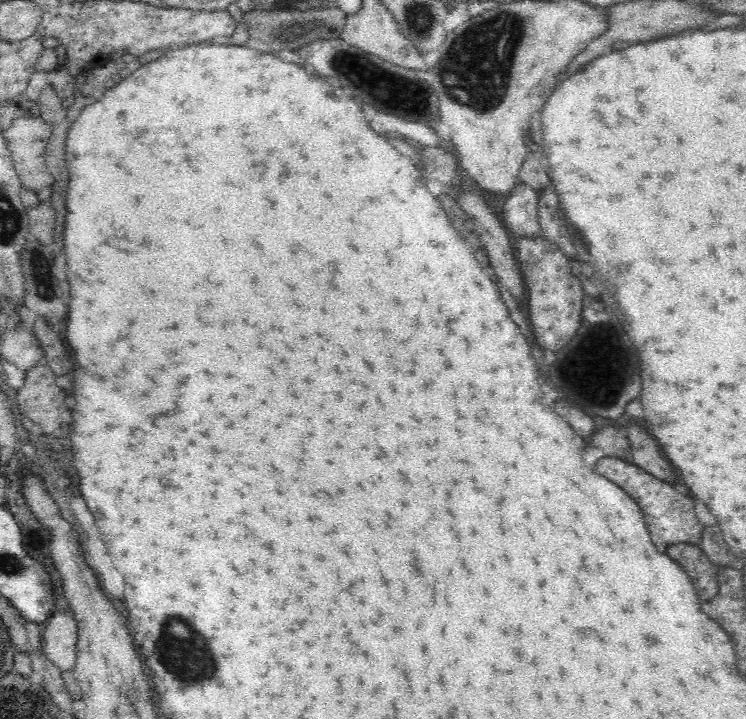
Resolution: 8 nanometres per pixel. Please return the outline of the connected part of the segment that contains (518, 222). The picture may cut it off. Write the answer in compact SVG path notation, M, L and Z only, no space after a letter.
M521 183L512 188L503 206L506 228L518 236L541 236L539 223L539 192Z

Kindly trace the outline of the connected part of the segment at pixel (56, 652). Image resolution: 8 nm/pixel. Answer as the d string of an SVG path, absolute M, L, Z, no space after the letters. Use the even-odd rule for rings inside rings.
M71 611L54 613L41 628L43 652L62 672L74 669L77 662L77 626Z

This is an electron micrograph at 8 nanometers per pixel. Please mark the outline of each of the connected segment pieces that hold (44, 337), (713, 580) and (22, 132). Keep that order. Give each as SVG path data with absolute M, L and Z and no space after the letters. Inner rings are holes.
M42 316L36 319L33 335L38 339L40 348L43 350L43 362L54 371L57 377L72 370L72 356L68 348L62 344L56 328L49 326Z
M689 543L670 545L666 553L687 572L700 600L712 600L718 594L718 566L707 558L699 545Z
M39 116L34 118L16 118L12 124L2 130L2 135L7 141L7 147L11 152L15 169L21 181L21 187L41 192L45 188L51 187L56 182L56 177L51 175L45 161L45 147L52 132L52 125L42 120Z

